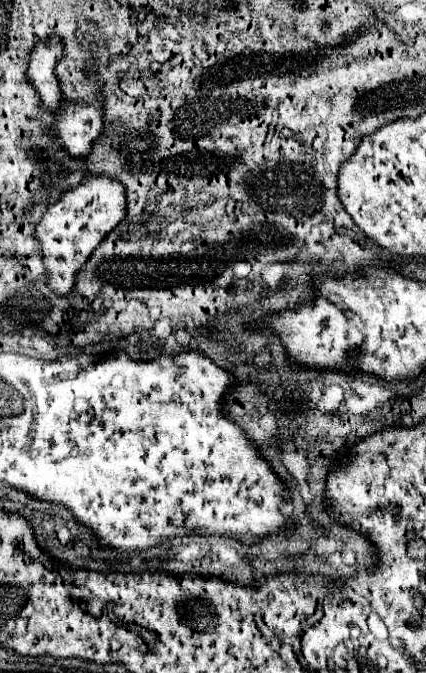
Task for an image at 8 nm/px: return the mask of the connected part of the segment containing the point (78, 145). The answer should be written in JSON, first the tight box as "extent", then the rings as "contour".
{"extent":[54,104,102,156],"contour":[[[64,104],[54,128],[72,156],[86,156],[102,132],[102,108],[100,104]]]}

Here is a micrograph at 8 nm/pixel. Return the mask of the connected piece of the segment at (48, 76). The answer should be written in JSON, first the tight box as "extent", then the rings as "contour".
{"extent":[26,38,62,112],"contour":[[[50,38],[46,46],[36,44],[28,62],[28,72],[26,72],[30,78],[30,84],[40,94],[42,104],[52,112],[58,112],[58,108],[62,106],[60,84],[54,74],[54,66],[60,60],[60,56],[62,56],[62,46],[58,38]]]}

